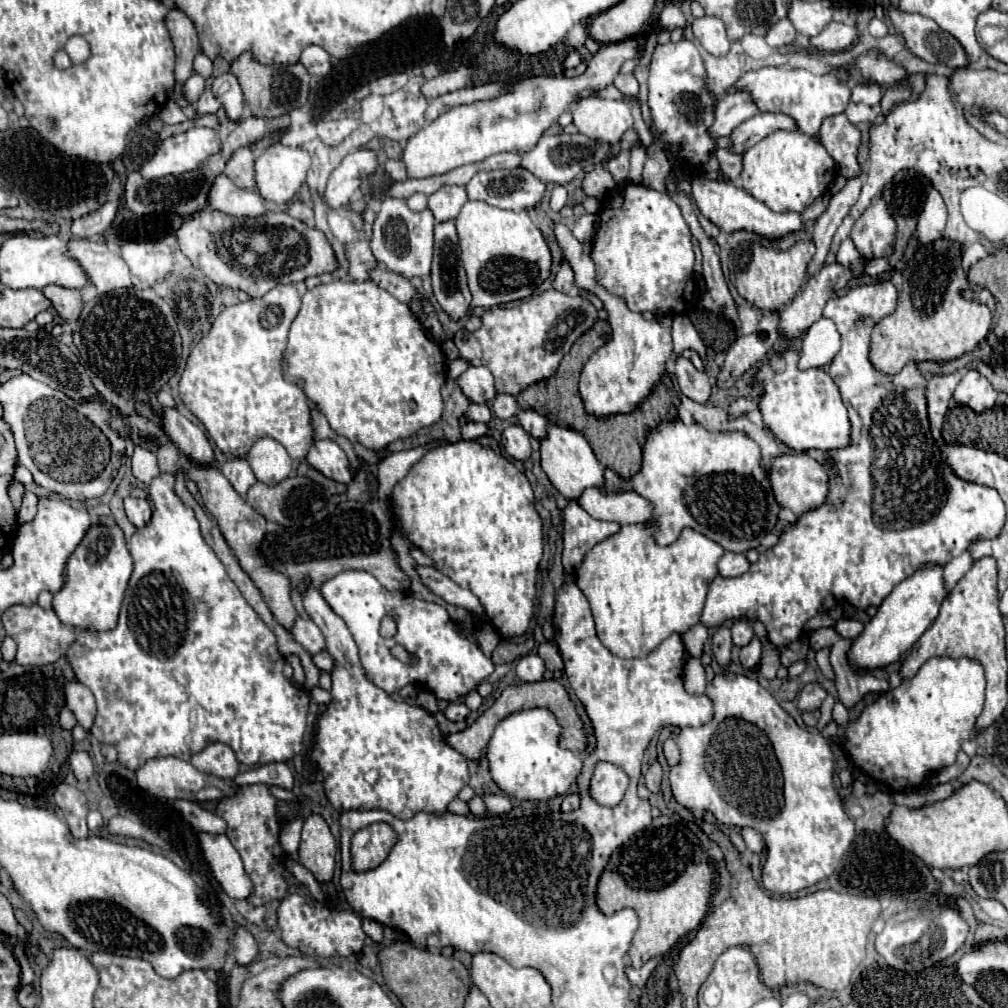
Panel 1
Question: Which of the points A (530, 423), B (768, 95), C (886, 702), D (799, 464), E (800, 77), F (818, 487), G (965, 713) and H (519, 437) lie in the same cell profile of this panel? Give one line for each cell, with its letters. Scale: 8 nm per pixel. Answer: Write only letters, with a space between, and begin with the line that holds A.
A
B E
C G
D F
H

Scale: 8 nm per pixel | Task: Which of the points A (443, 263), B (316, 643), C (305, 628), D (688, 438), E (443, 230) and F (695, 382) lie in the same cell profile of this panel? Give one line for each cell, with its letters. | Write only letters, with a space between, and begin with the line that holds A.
A E
B C
D
F

